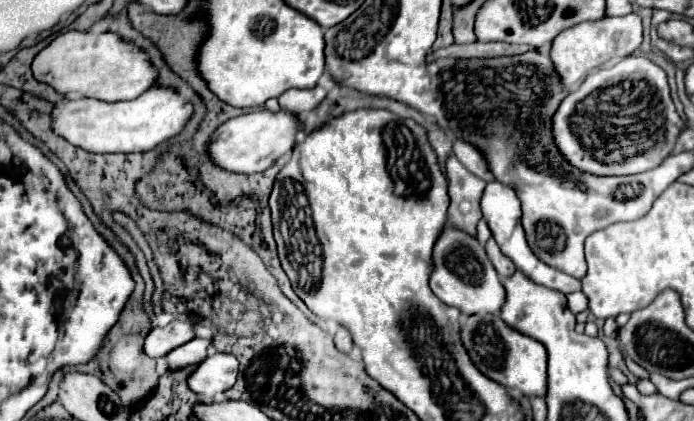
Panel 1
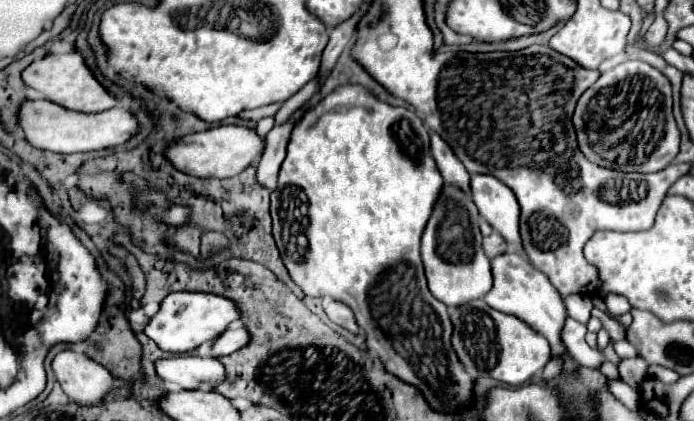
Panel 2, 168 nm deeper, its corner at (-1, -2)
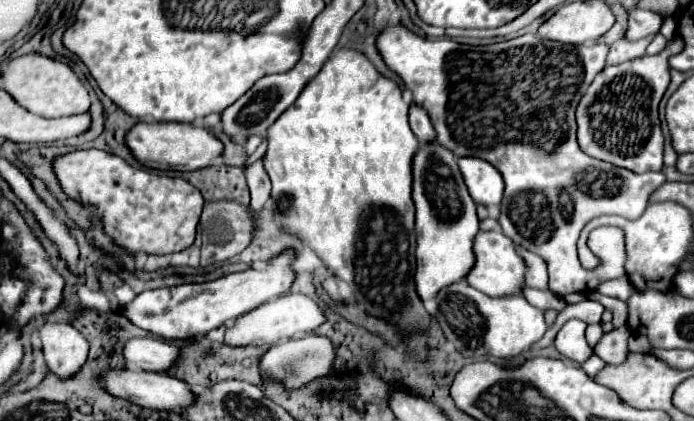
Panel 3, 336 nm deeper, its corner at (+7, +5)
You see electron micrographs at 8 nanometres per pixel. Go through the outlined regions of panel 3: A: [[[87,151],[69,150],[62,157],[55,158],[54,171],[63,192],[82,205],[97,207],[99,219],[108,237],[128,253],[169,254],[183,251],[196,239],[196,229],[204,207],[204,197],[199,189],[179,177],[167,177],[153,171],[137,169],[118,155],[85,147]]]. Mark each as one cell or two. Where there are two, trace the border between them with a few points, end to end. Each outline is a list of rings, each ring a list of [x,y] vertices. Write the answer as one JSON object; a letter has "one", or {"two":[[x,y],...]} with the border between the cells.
{"A":"one"}

